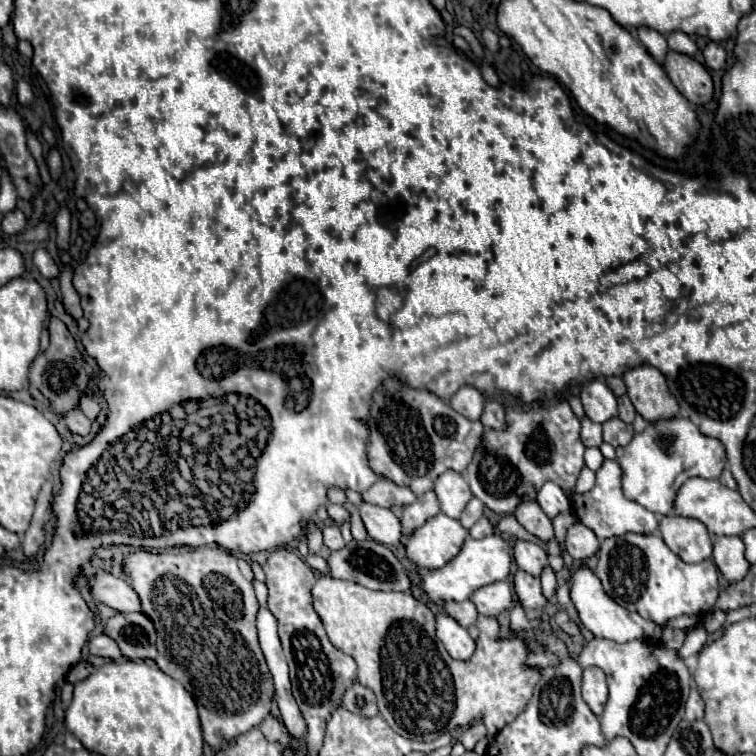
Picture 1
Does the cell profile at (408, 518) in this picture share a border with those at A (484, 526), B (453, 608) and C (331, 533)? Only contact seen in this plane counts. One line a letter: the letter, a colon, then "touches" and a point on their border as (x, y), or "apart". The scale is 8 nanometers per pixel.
A: apart
B: apart
C: apart

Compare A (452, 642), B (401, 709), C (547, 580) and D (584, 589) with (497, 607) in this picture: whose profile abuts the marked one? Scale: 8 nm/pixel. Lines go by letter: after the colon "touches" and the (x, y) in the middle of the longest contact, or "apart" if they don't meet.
A: apart
B: touches (488, 616)
C: apart
D: apart

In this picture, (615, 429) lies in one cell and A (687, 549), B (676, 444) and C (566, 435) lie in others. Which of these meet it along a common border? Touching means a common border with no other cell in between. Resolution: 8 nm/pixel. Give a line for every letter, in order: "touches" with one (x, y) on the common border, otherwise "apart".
A: apart
B: touches (627, 443)
C: apart

